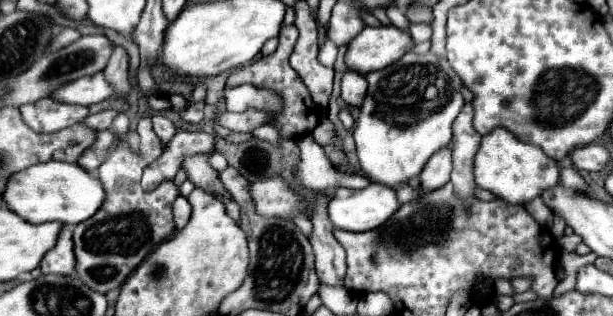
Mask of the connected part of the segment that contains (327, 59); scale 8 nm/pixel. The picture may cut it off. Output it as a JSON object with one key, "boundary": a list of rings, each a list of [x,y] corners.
{"boundary":[[[327,38],[325,44],[323,44],[323,48],[321,48],[321,52],[319,52],[319,62],[321,62],[323,66],[333,68],[335,58],[337,58],[337,46]]]}

